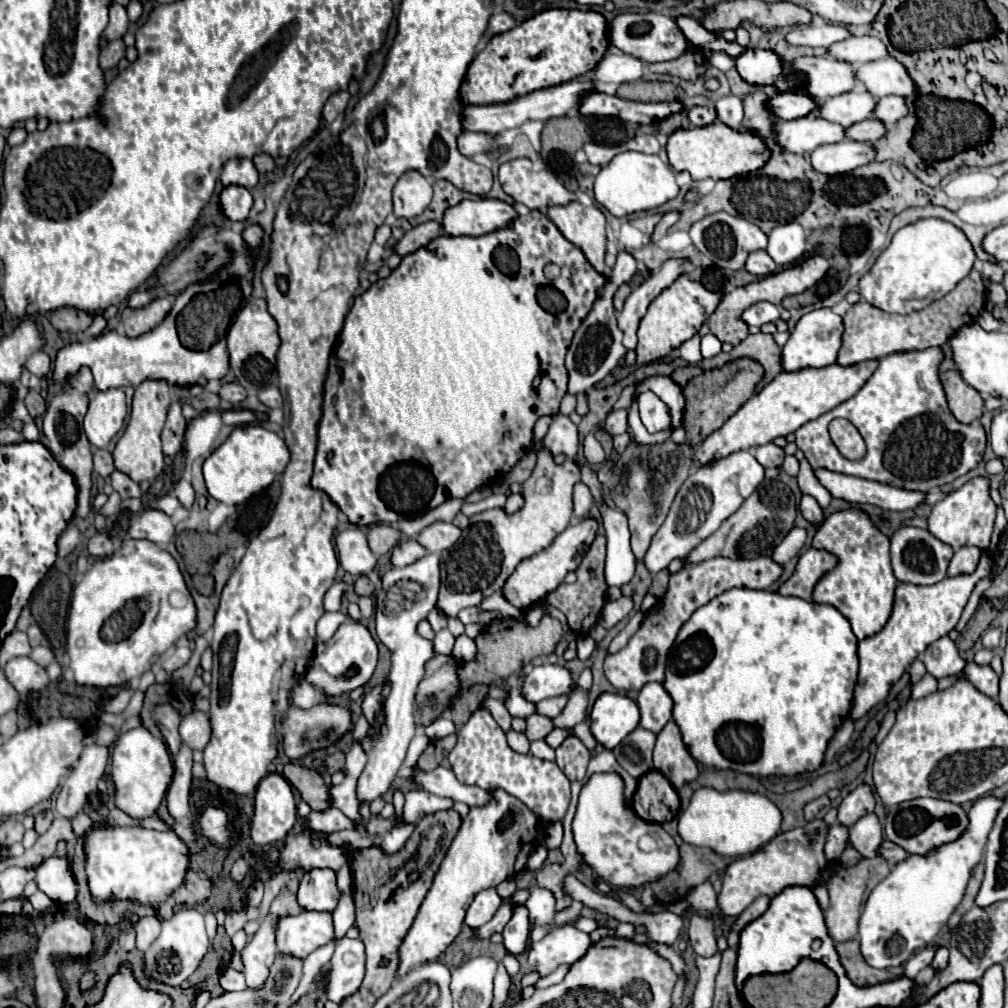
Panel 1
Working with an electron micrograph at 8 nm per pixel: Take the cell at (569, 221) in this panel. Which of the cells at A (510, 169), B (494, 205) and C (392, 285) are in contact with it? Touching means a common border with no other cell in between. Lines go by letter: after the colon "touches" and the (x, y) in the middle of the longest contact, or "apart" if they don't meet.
A: touches (560, 205)
B: apart
C: touches (573, 243)

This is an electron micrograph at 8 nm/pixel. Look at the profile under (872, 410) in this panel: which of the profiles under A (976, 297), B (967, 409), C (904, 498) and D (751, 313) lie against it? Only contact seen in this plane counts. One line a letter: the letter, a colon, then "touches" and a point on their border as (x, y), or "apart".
A: touches (909, 351)
B: touches (948, 406)
C: touches (871, 480)
D: apart

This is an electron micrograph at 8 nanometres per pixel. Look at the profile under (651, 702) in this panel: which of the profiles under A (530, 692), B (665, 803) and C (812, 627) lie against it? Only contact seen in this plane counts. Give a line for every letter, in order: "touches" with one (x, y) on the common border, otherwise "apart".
A: apart
B: apart
C: touches (671, 698)

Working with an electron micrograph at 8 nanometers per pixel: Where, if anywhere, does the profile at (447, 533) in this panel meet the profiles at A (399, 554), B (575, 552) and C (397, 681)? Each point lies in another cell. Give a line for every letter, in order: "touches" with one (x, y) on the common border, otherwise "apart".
A: touches (422, 545)
B: apart
C: touches (435, 553)

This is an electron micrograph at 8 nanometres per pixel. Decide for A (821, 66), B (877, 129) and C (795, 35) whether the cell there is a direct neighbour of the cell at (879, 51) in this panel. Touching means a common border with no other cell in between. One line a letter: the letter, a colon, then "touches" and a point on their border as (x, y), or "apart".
A: touches (842, 60)
B: apart
C: touches (840, 41)

